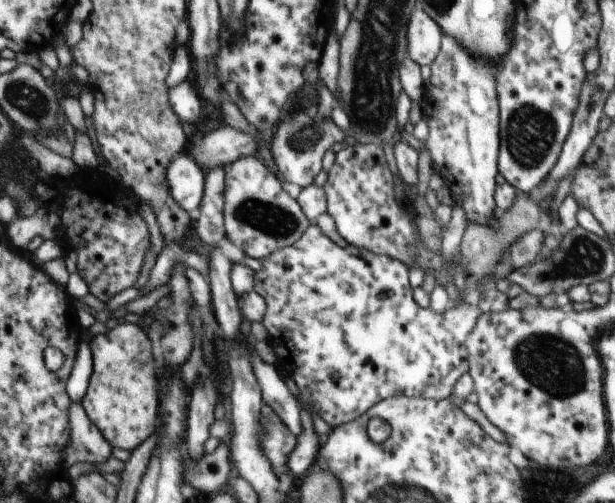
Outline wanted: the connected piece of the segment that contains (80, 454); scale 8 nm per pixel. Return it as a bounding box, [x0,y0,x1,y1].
[62,403,114,466]

